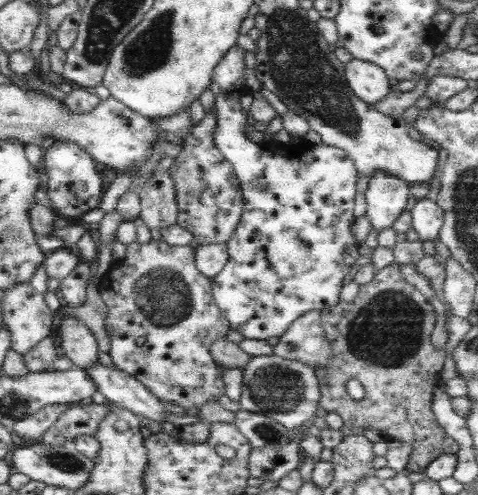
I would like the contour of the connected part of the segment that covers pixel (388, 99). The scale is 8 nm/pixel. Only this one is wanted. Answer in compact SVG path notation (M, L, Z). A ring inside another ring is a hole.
M422 74L416 87L407 92L391 91L388 96L384 96L380 102L372 105L373 110L385 116L402 117L403 113L416 104L416 100L424 95L427 88L426 74Z

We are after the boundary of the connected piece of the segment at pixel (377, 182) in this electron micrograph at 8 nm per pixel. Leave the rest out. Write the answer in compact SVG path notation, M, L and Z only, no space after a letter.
M374 172L364 192L371 228L380 232L392 228L396 218L406 209L410 190L408 182L386 172Z

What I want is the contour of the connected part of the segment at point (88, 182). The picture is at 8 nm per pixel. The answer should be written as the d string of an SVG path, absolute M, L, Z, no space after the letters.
M55 141L45 153L44 168L48 173L48 192L55 211L60 216L83 216L103 203L106 192L101 165L88 150L76 142Z

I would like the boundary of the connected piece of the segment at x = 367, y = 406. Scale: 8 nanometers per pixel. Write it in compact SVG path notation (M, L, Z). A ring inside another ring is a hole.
M398 278L398 280L388 280L386 282L386 288L382 284L378 284L376 280L370 281L368 284L363 284L359 286L358 295L352 302L340 301L332 307L324 308L324 311L321 312L321 330L324 331L325 340L328 342L331 356L329 357L329 362L324 368L316 367L315 374L319 383L319 388L321 391L321 398L318 402L319 406L322 406L327 412L336 412L339 414L343 420L343 426L346 428L352 429L354 427L368 429L368 430L378 430L382 436L387 440L400 440L400 442L408 442L412 445L413 453L410 456L410 460L406 466L404 472L420 472L424 473L425 469L428 467L428 464L432 463L432 460L435 460L438 456L444 454L455 454L459 447L456 445L456 440L450 438L444 428L442 428L438 421L436 421L435 414L432 410L432 401L433 401L433 391L441 382L441 371L443 370L444 361L446 359L444 350L439 350L436 346L431 344L430 336L435 327L436 323L436 313L432 304L428 302L428 299L425 296L422 296L412 284L408 284L404 278ZM352 379L358 380L362 383L366 395L362 400L353 400L348 394L345 384Z

